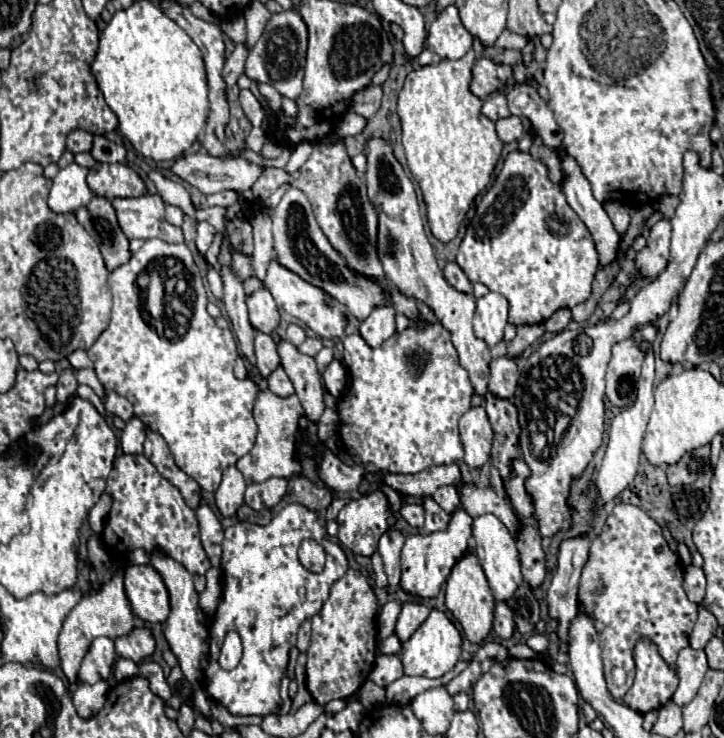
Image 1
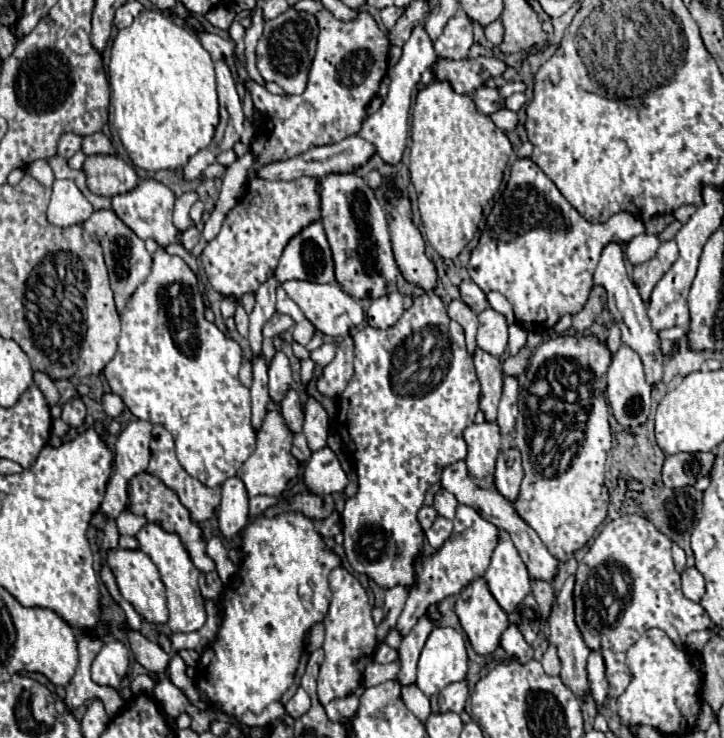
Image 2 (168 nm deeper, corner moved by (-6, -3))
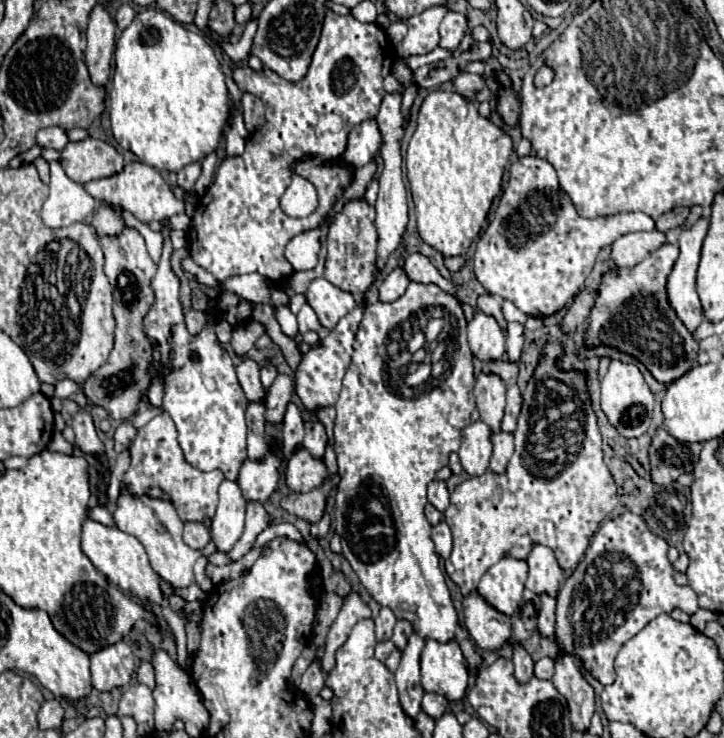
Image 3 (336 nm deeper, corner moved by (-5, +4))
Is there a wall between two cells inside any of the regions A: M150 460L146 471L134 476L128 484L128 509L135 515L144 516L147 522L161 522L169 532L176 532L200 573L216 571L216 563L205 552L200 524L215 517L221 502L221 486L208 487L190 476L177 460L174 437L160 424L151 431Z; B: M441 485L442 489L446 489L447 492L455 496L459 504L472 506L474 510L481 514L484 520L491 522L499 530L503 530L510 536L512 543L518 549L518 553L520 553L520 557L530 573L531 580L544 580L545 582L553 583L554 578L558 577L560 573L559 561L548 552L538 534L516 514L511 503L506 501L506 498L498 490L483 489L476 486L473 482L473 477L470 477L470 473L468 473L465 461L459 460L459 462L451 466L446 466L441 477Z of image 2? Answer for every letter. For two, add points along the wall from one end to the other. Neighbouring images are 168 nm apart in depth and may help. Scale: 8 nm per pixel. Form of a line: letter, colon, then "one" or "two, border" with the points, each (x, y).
A: two, border (145, 472), (154, 475), (169, 487), (177, 496), (189, 517), (199, 525)
B: one

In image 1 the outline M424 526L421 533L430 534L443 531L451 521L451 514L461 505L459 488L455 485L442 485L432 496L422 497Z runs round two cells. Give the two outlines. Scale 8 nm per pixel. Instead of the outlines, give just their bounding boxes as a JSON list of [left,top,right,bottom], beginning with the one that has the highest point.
[[432,485,461,514],[421,496,451,534]]

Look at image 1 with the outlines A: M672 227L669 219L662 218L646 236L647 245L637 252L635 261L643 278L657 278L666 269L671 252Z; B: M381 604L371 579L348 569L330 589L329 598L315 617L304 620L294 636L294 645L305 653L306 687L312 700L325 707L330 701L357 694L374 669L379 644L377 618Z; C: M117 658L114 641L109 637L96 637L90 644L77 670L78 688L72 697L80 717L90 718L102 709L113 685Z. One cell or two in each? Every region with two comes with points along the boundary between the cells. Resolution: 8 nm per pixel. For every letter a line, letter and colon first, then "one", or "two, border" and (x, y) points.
A: one
B: two, border (311, 619), (311, 636), (305, 652)
C: two, border (78, 681), (88, 683), (101, 679), (111, 681)

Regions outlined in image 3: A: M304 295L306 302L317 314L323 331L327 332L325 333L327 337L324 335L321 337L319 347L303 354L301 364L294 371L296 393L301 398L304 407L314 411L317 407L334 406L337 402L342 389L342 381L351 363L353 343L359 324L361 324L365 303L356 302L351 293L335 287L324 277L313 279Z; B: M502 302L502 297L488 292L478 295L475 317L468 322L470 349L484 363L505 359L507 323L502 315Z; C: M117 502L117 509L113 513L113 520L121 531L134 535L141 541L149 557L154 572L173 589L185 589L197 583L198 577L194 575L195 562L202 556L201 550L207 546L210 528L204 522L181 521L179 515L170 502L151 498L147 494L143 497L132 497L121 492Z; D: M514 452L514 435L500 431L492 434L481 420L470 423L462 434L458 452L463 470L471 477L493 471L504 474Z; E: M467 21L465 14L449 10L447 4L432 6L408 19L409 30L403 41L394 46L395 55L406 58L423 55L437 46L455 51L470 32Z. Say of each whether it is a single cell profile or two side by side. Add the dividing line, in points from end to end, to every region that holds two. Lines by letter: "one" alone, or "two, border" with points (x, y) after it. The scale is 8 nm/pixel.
A: two, border (356, 302), (354, 307), (332, 329), (326, 331)
B: two, border (476, 310), (480, 309), (491, 315), (505, 330)
C: two, border (183, 531), (181, 534), (182, 539), (192, 548), (199, 550)
D: two, border (492, 434), (490, 436), (492, 452), (489, 460), (489, 470)
E: two, border (450, 10), (439, 23), (438, 45)

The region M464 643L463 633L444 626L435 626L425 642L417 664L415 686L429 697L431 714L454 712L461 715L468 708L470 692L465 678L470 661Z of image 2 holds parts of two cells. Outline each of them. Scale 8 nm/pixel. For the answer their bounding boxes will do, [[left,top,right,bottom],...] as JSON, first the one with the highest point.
[[415,626,470,696],[429,681,469,715]]

